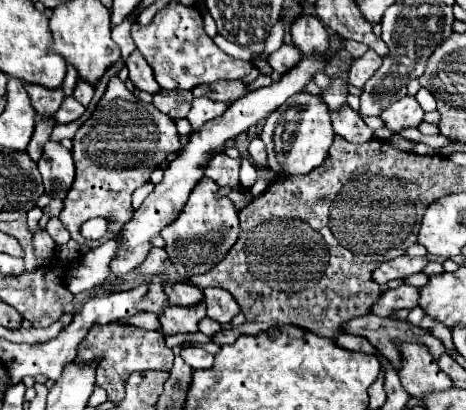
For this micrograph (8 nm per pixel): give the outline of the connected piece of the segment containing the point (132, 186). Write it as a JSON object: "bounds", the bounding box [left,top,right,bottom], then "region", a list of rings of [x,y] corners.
{"bounds":[60,76,180,248],"region":[[[112,76],[108,90],[98,102],[94,114],[80,126],[74,136],[74,164],[76,180],[64,198],[60,222],[70,232],[72,240],[88,248],[98,246],[80,236],[80,226],[90,218],[106,218],[112,226],[104,234],[108,240],[132,218],[132,192],[150,182],[150,174],[158,168],[168,154],[180,150],[174,120],[162,114],[156,106],[138,100],[118,76]]]}

